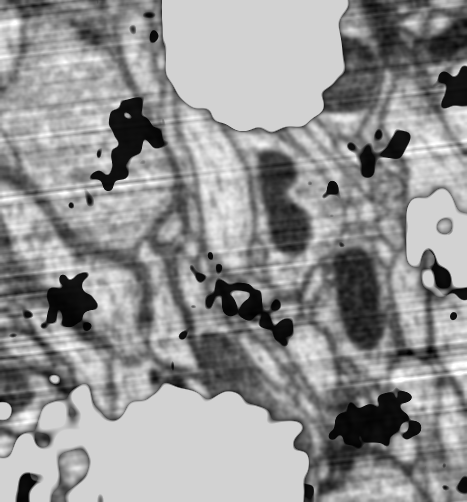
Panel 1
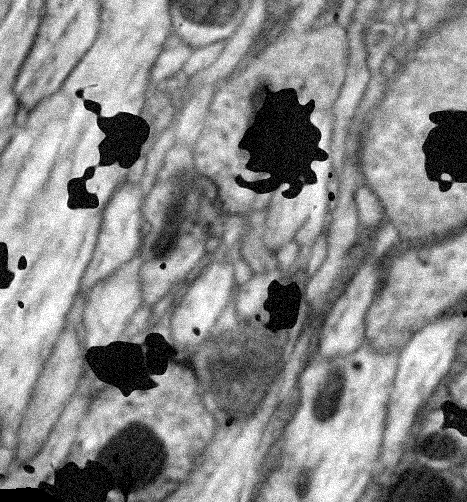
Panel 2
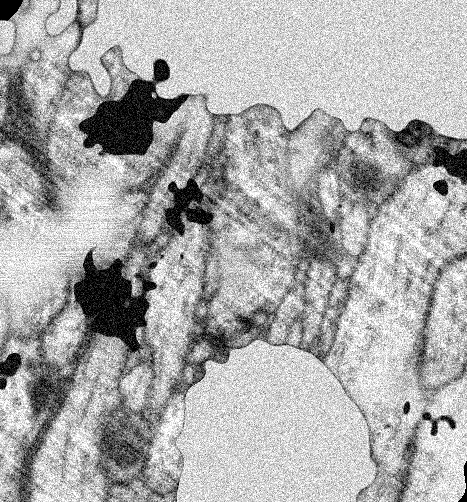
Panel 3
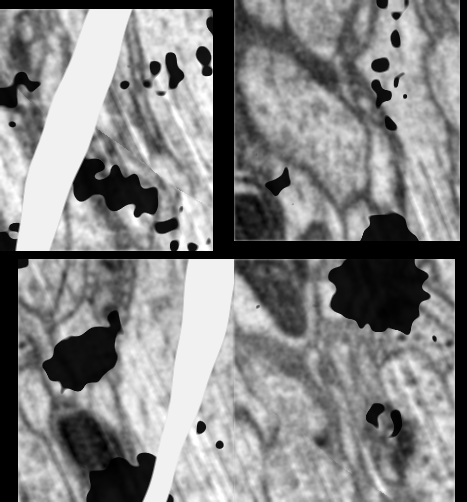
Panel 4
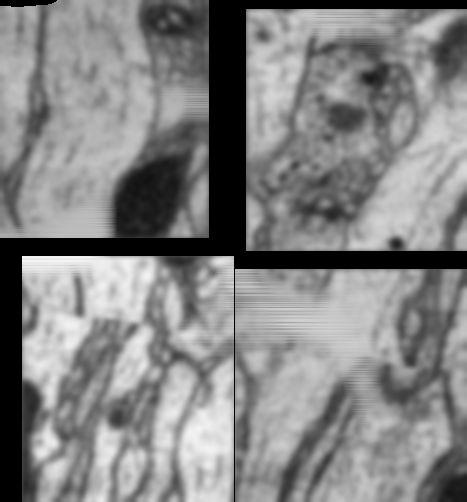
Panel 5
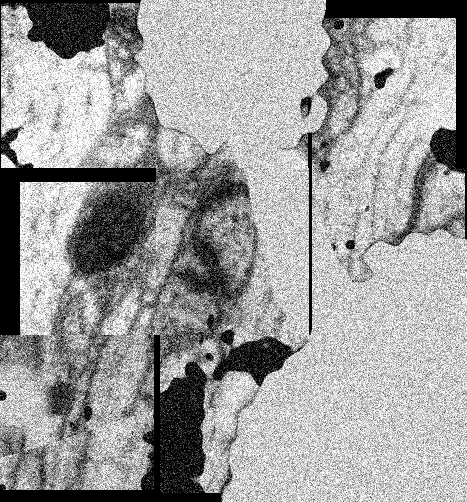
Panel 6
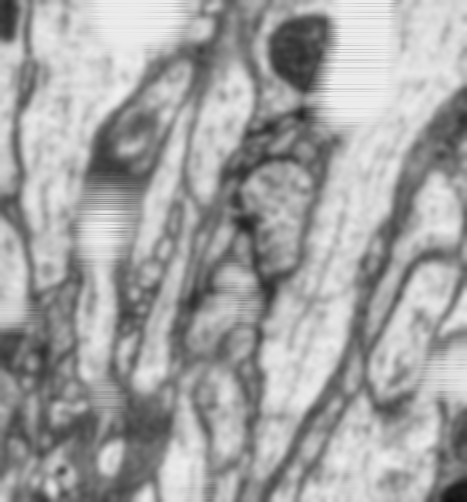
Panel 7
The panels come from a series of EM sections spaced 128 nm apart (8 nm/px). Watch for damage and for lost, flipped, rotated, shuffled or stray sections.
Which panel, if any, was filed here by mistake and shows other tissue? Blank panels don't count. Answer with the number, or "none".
none

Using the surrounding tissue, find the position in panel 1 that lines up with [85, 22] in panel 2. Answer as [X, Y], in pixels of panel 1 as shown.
[456, 114]

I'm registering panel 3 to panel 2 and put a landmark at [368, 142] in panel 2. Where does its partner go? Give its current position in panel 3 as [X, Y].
[178, 153]

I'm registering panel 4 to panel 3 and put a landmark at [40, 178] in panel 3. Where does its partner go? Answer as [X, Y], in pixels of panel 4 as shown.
[287, 27]

